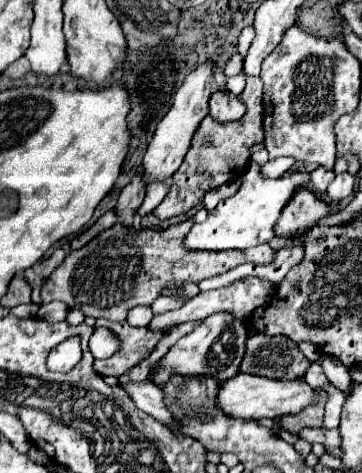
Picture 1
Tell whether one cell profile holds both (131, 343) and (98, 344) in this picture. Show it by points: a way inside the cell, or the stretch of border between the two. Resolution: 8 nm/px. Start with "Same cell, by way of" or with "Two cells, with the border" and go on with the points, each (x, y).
Two cells, with the border (95, 328), (107, 327), (121, 341), (119, 351), (114, 356), (104, 360), (95, 360)

